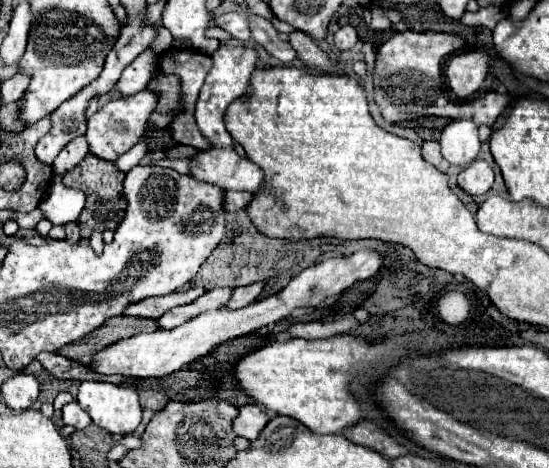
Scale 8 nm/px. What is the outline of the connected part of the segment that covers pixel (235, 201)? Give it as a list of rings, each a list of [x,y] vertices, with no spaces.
[[[235,190],[225,192],[225,210],[229,210],[229,212],[235,212],[235,210],[245,210],[249,202],[251,202],[251,194],[245,194],[245,192],[235,192]]]

